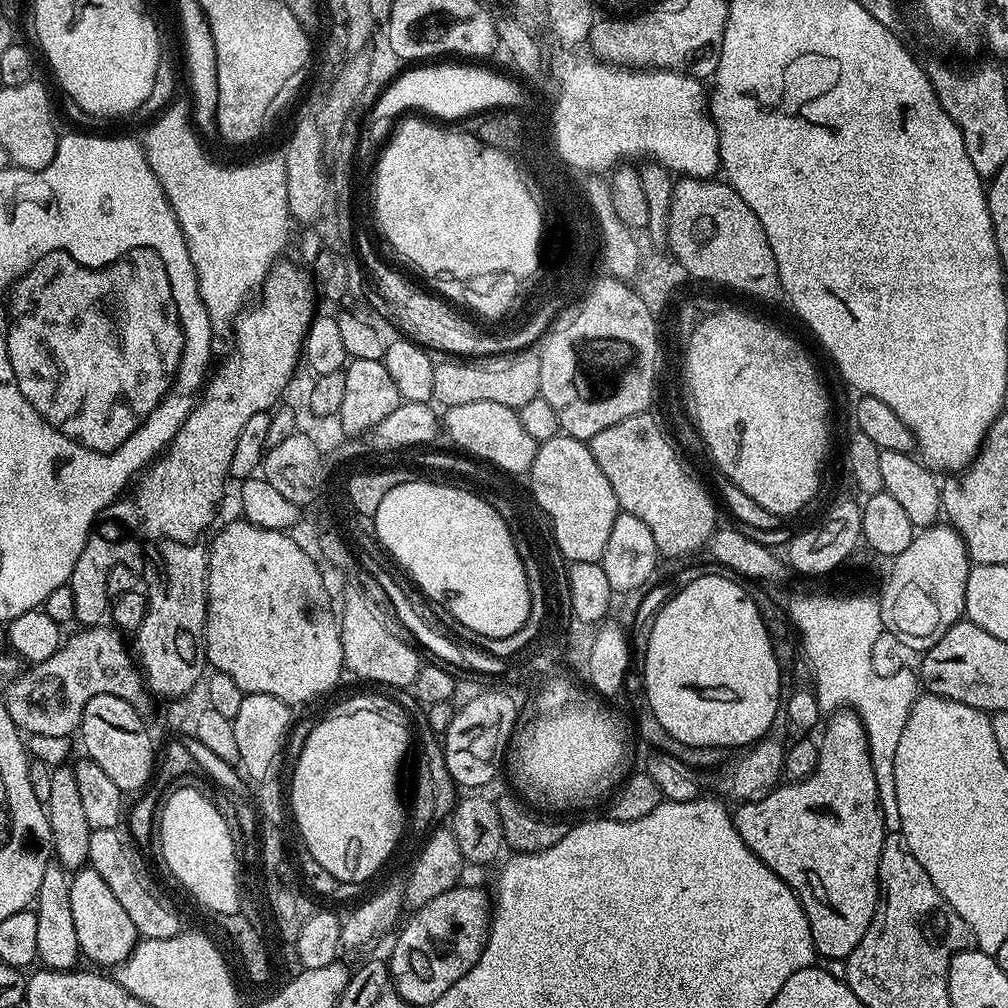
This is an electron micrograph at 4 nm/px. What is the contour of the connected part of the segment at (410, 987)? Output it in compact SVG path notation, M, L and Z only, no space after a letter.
M457 886L446 890L446 894L438 894L438 898L430 898L430 902L415 909L392 948L392 956L387 957L391 987L396 995L413 1006L430 1006L438 998L442 998L442 994L446 994L446 990L450 990L450 986L454 986L458 978L465 976L475 966L482 954L484 944L488 940L488 927L492 925L494 904L489 893L487 896L482 889L464 887Z

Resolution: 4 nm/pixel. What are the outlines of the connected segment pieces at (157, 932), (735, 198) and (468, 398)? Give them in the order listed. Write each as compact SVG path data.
M93 828L90 834L90 854L88 864L102 877L102 882L110 886L110 894L118 898L119 904L126 910L130 922L134 922L137 937L153 940L154 938L174 938L182 931L180 920L144 885L132 856L128 853L129 841L120 837L115 828Z
M680 178L673 183L666 244L672 247L675 262L685 268L692 280L725 284L760 300L781 295L778 262L774 262L766 230L754 218L754 210L723 179Z
M536 350L507 352L501 356L479 358L444 358L434 363L432 400L445 409L463 406L465 402L502 402L502 406L519 409L540 395L540 354Z

